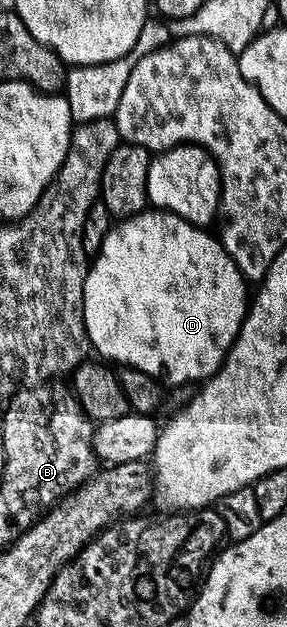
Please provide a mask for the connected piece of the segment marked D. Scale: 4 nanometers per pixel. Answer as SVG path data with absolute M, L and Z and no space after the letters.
M160 209L140 211L137 215L131 216L130 219L122 219L116 225L110 226L101 250L96 252L95 258L90 262L89 272L83 285L85 337L88 346L92 350L94 347L102 355L98 355L102 360L134 367L165 385L168 383L193 383L196 379L205 381L208 380L209 376L217 373L221 364L225 362L226 355L229 354L229 348L237 339L237 334L241 331L241 322L245 320L247 314L247 295L245 299L247 280L235 265L233 258L226 253L220 238L213 236L212 239L205 231L208 230L189 223L186 219L180 219L178 215L172 215L169 211Z

